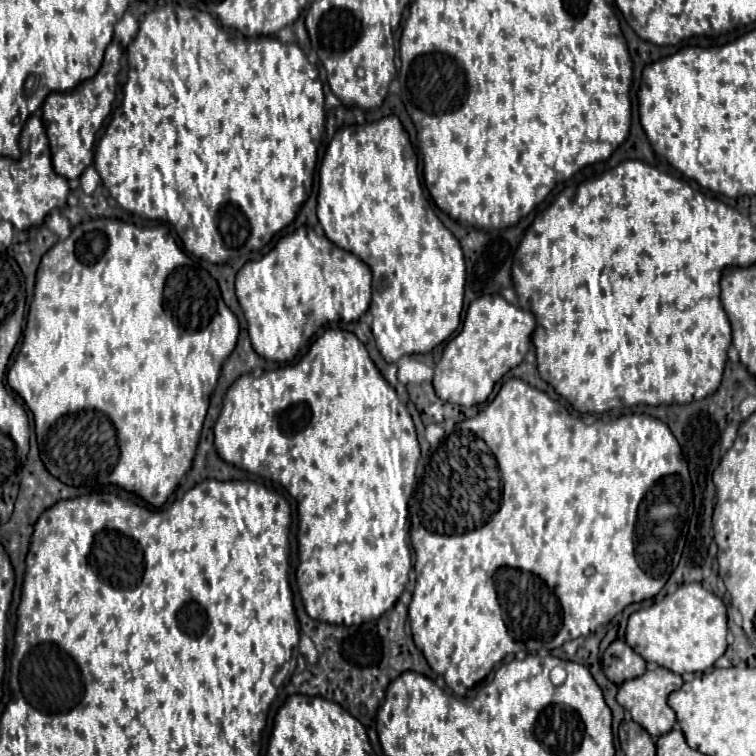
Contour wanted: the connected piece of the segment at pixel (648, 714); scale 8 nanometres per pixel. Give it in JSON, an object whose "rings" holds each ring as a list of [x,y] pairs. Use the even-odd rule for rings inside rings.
{"rings":[[[656,666],[656,668],[646,670],[642,676],[624,682],[624,684],[620,686],[620,690],[618,690],[616,700],[618,700],[618,704],[620,704],[624,710],[630,712],[630,716],[632,716],[634,722],[638,722],[640,726],[644,726],[644,728],[648,730],[648,734],[650,734],[652,738],[660,738],[660,736],[668,734],[668,732],[674,728],[674,724],[676,724],[676,714],[674,714],[674,710],[668,706],[668,696],[670,696],[674,690],[680,690],[682,684],[684,684],[684,682],[682,682],[682,678],[680,678],[678,674],[674,674],[674,672],[666,670],[666,668]]]}

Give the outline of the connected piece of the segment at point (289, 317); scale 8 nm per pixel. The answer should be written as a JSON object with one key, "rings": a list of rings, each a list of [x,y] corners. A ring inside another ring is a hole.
{"rings":[[[302,226],[302,228],[298,228],[294,234],[288,234],[288,236],[280,238],[278,244],[276,244],[266,256],[262,256],[258,262],[248,262],[248,264],[238,272],[238,276],[236,276],[236,296],[238,296],[238,302],[240,302],[242,312],[244,312],[244,316],[246,316],[250,340],[252,340],[252,346],[254,346],[254,350],[256,350],[256,354],[262,356],[262,358],[266,358],[266,360],[272,360],[272,362],[290,362],[290,360],[298,354],[298,350],[300,350],[302,346],[306,346],[306,344],[310,342],[310,338],[312,338],[320,328],[324,328],[324,326],[328,326],[328,324],[336,324],[336,322],[346,322],[346,324],[348,324],[348,322],[356,322],[356,320],[368,310],[368,306],[370,306],[370,294],[372,294],[372,292],[370,292],[370,282],[372,282],[370,268],[368,268],[360,258],[356,258],[352,252],[340,250],[340,248],[334,246],[326,236],[318,236],[318,234],[314,232],[314,228],[310,228],[310,226]]]}

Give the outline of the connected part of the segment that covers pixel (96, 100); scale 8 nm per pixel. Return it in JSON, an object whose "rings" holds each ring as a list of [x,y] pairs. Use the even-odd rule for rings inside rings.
{"rings":[[[112,40],[110,46],[106,48],[100,72],[92,80],[82,82],[72,92],[50,94],[44,102],[44,106],[42,106],[42,122],[46,126],[46,134],[48,134],[48,140],[50,140],[52,166],[60,176],[64,176],[68,180],[78,178],[94,160],[96,134],[102,128],[108,114],[112,112],[112,104],[116,100],[118,74],[122,70],[122,64],[120,64],[122,54],[124,52],[122,52],[120,42]]]}

